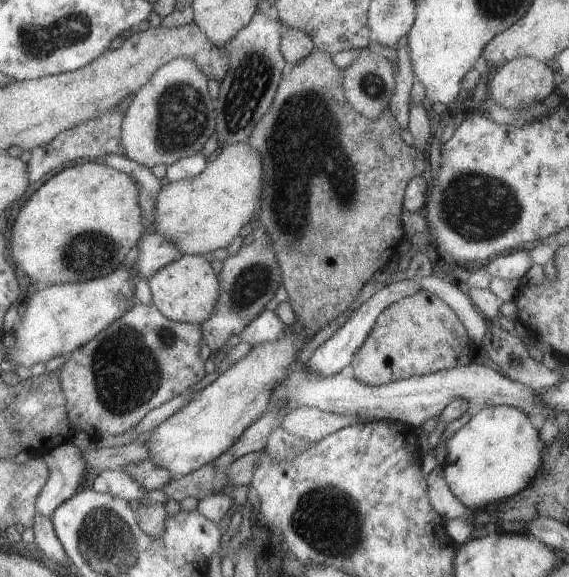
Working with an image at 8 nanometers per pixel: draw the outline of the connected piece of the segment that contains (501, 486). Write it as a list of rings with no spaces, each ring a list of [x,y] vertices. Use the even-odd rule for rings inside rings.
[[[491,406],[485,407],[485,409],[475,409],[470,419],[461,428],[459,428],[450,438],[444,441],[447,448],[447,455],[444,457],[445,463],[443,465],[443,475],[447,487],[451,490],[451,493],[457,498],[459,503],[462,503],[467,509],[472,512],[483,510],[489,503],[495,503],[501,500],[512,498],[514,495],[521,493],[526,487],[531,485],[537,471],[541,467],[541,454],[545,445],[539,439],[538,423],[531,420],[528,414],[524,414],[521,410],[518,410],[513,406]]]

